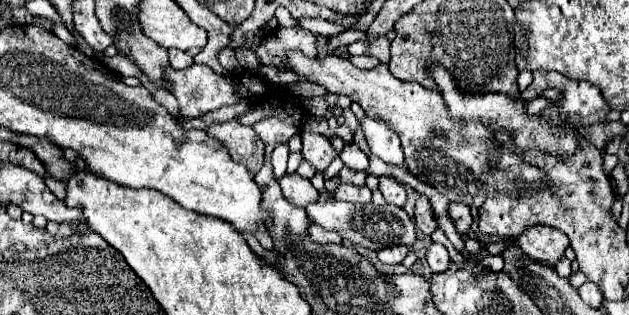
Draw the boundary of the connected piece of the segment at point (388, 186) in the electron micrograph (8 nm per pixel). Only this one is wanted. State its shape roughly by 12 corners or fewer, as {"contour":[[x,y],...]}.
{"contour":[[379,178],[385,202],[405,206],[405,186],[395,178]]}

